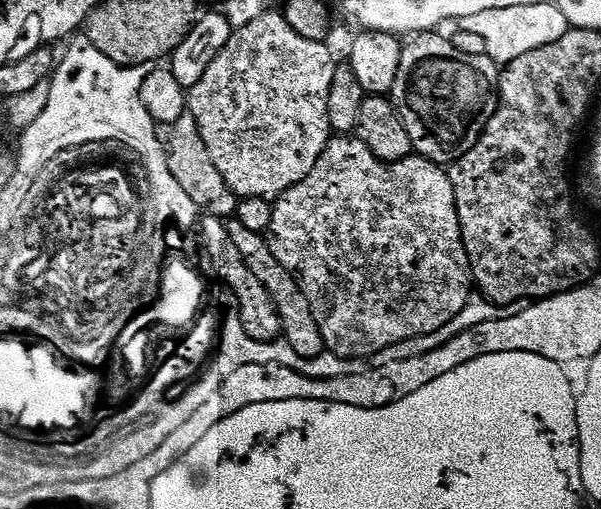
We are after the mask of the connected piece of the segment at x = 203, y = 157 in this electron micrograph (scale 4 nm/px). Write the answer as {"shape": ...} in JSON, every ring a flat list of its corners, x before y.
{"shape":[[185,112,174,123,163,125,160,130,162,147,167,154,168,168,176,182,203,215,230,220,238,213,238,195,228,188,224,176,220,176,216,164,212,164,212,156,208,156,208,147,204,145,204,136,200,136,200,128,189,112]]}

